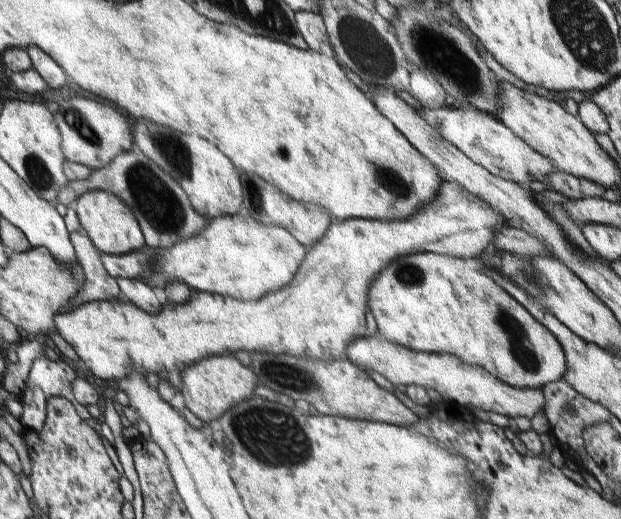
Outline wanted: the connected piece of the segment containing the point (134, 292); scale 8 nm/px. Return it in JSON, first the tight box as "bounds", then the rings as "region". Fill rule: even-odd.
{"bounds":[115,278,163,314],"region":[[[117,278],[115,280],[117,288],[121,290],[123,298],[127,302],[131,302],[135,308],[139,308],[145,314],[161,314],[163,310],[163,300],[161,294],[153,292],[151,288],[147,288],[141,280],[125,280],[125,278]]]}

